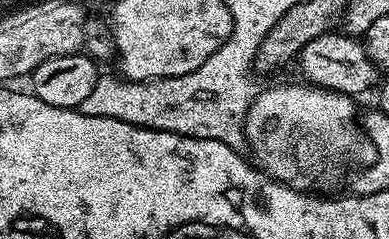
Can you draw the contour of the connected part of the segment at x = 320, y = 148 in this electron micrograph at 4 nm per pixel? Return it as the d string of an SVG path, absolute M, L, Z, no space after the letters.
M284 84L281 88L261 91L249 106L244 119L244 138L247 147L252 147L251 159L255 167L263 175L301 192L328 194L343 178L344 155L356 144L356 112L352 109L354 100L340 92L300 84Z

